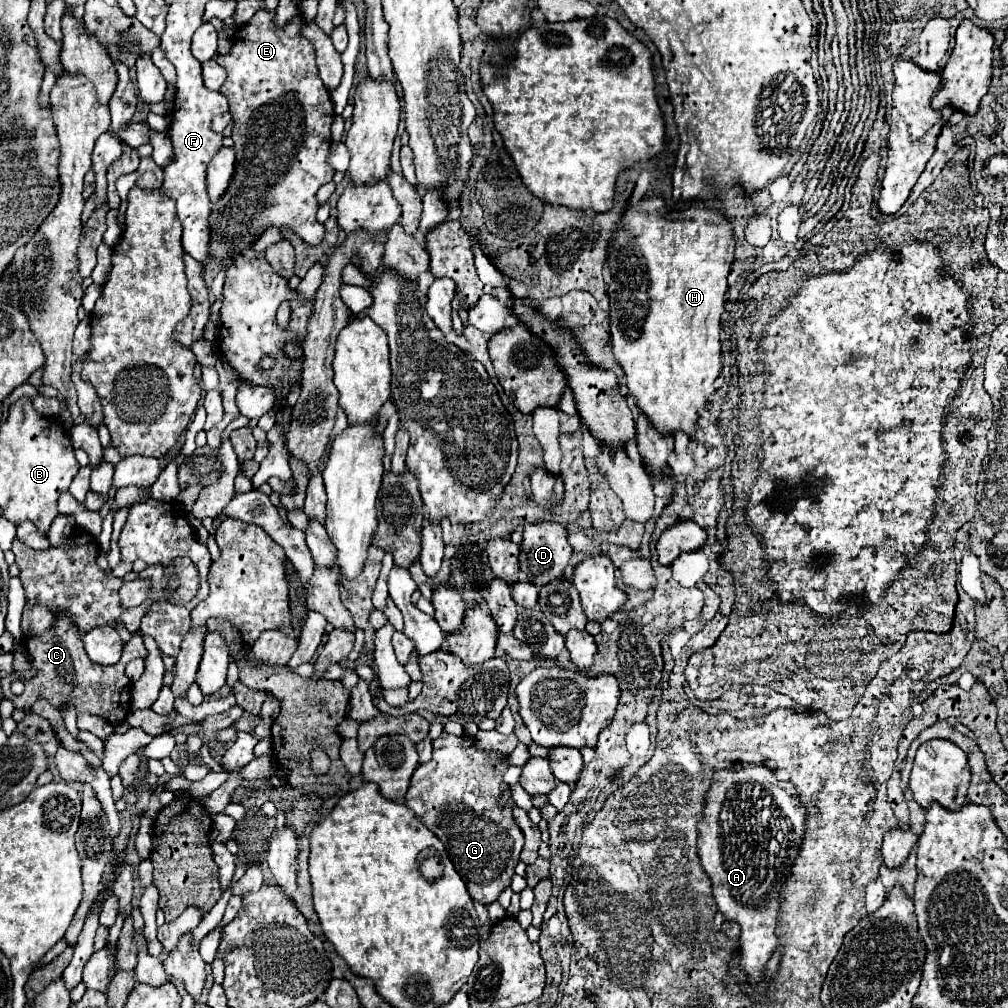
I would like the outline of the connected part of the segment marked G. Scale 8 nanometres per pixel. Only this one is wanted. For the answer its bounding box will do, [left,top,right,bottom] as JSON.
[405,733,523,905]

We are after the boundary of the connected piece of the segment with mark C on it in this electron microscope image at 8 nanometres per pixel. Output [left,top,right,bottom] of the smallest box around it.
[1,615,147,725]

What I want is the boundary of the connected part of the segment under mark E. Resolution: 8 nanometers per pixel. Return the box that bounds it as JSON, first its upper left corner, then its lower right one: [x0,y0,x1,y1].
[209,11,335,267]

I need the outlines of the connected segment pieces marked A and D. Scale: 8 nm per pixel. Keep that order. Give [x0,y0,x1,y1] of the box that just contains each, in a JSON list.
[[699,763,807,985],[519,523,573,587]]

